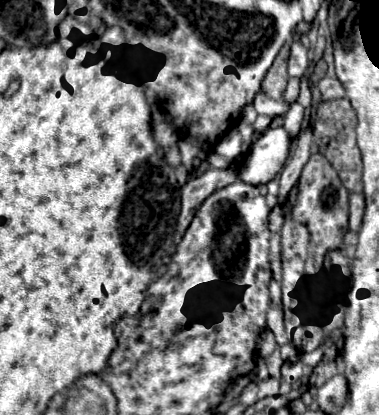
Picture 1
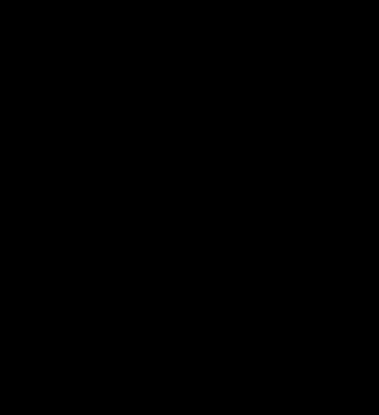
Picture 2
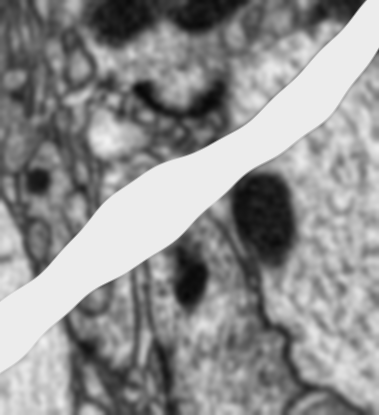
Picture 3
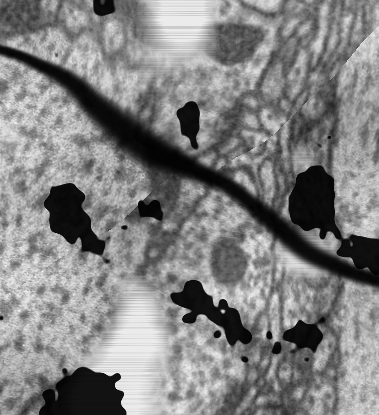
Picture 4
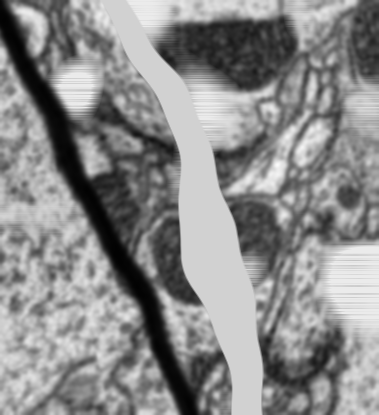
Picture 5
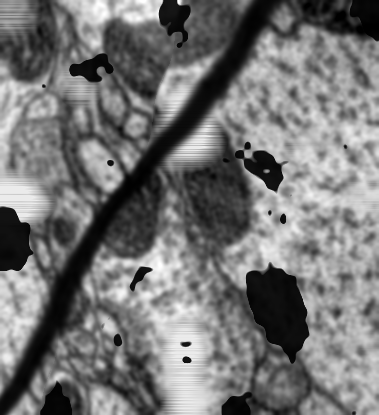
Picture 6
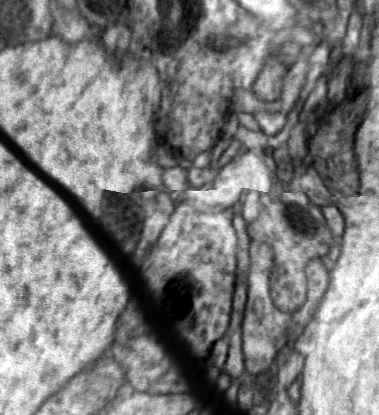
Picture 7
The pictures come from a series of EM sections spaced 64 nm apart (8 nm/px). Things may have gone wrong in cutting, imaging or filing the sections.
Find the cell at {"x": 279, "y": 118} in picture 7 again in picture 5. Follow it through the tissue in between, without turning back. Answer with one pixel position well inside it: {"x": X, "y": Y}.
{"x": 270, "y": 112}

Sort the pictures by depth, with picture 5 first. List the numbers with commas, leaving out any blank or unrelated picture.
5, 6, 1, 3, 4, 7

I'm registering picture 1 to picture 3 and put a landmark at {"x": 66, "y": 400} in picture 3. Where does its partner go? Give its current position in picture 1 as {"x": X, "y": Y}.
{"x": 354, "y": 376}

